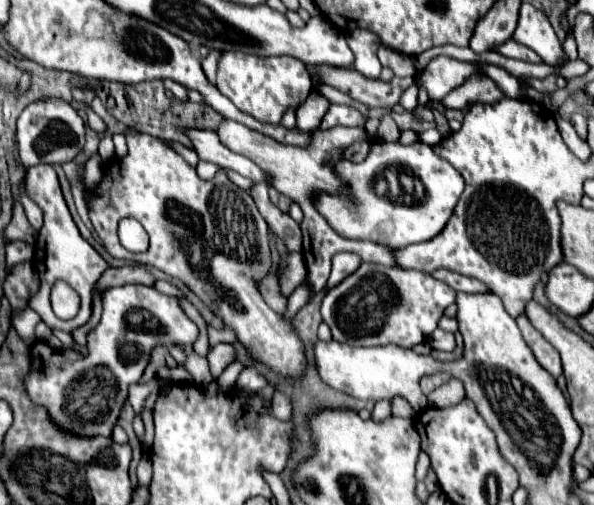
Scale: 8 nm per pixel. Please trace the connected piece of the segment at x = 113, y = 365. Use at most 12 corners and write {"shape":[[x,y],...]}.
{"shape":[[112,287],[72,363],[34,343],[24,389],[54,425],[112,437],[156,345],[198,339],[180,301]]}

